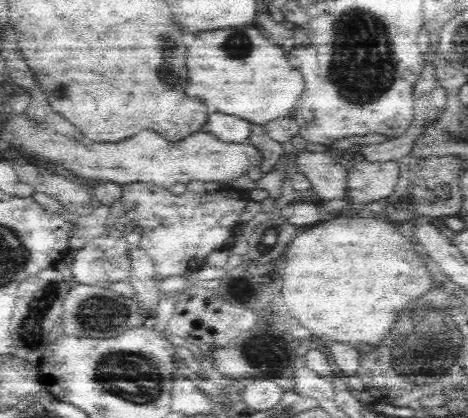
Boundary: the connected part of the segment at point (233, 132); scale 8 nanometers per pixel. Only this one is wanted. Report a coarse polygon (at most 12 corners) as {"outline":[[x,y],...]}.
{"outline":[[211,114],[202,132],[226,143],[249,140],[252,124]]}

